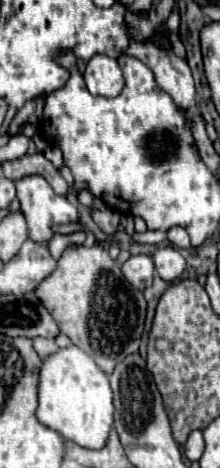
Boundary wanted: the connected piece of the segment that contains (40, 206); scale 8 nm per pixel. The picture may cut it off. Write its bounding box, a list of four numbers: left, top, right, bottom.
[16,175,80,245]

